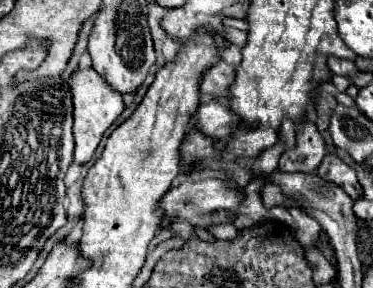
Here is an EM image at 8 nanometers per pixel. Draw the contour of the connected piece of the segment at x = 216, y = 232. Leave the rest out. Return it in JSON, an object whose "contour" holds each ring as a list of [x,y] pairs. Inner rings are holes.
{"contour":[[[229,224],[229,226],[209,226],[209,230],[207,232],[211,232],[215,238],[235,238],[237,236],[237,228],[233,226],[233,224]]]}

